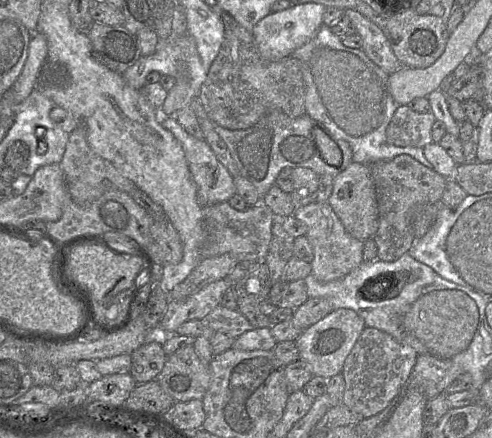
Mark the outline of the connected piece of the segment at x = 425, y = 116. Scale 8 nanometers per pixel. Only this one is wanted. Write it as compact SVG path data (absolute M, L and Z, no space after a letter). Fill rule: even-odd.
M400 105L386 129L387 140L399 147L424 148L433 142L431 130L435 120L432 111L418 113L409 105Z

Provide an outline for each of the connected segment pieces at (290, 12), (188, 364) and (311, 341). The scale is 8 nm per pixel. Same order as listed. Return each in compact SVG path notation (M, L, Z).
M309 2L291 5L278 12L271 12L253 28L252 35L261 56L269 61L277 61L291 56L292 53L308 42L323 25L326 6Z
M190 345L167 356L164 367L156 380L176 402L202 399L210 385L210 364L203 362L193 345Z
M349 308L332 310L320 321L302 331L297 338L299 358L310 366L314 376L330 379L342 372L346 358L365 327L363 318L354 310Z

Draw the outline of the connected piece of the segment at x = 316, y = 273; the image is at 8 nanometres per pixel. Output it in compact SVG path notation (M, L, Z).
M315 201L304 206L298 206L293 215L307 226L306 236L314 253L311 262L311 274L317 280L331 282L340 279L363 262L364 241L350 235L329 202Z

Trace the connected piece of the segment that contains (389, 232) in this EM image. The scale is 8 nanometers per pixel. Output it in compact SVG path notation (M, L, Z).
M408 154L376 161L369 166L376 190L379 214L379 227L373 236L377 245L377 259L396 261L407 253L416 241L410 221L410 210L419 204L441 200L448 179Z

